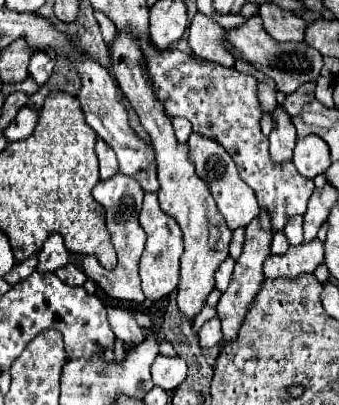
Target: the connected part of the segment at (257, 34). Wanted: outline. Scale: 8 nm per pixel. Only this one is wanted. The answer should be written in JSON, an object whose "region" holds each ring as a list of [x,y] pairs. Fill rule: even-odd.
{"region":[[[260,16],[246,18],[242,26],[234,28],[234,30],[226,30],[226,36],[228,36],[226,48],[234,50],[234,58],[236,60],[242,58],[244,62],[252,64],[254,68],[260,68],[260,72],[266,74],[268,78],[272,78],[276,82],[276,88],[284,94],[296,92],[298,86],[302,86],[306,82],[312,82],[320,76],[322,54],[316,48],[308,46],[308,44],[278,44],[262,28]]]}

